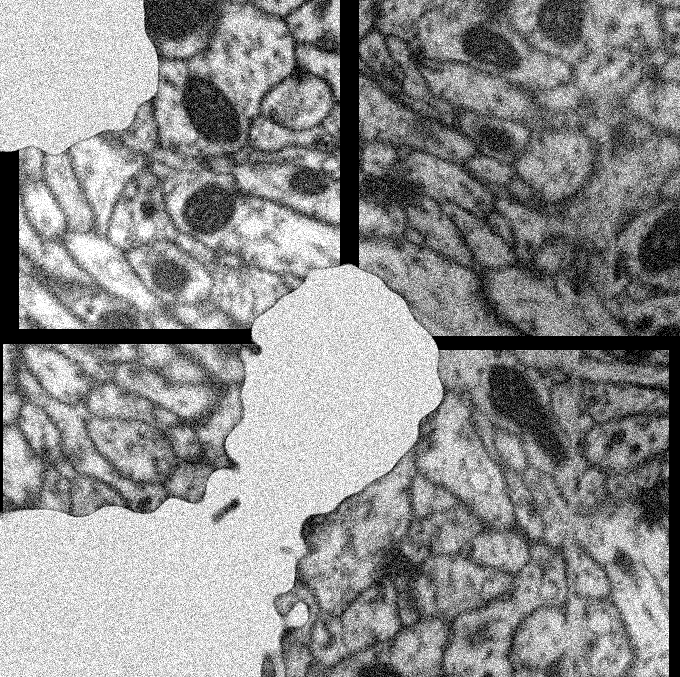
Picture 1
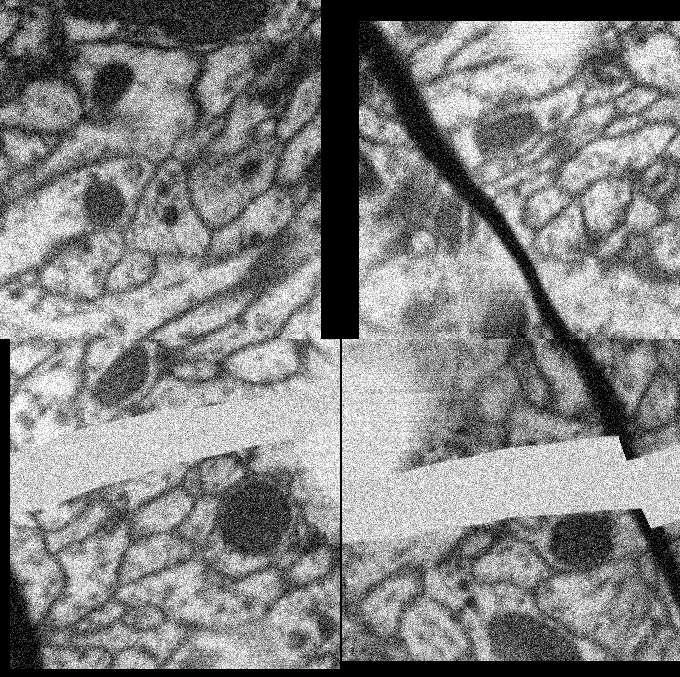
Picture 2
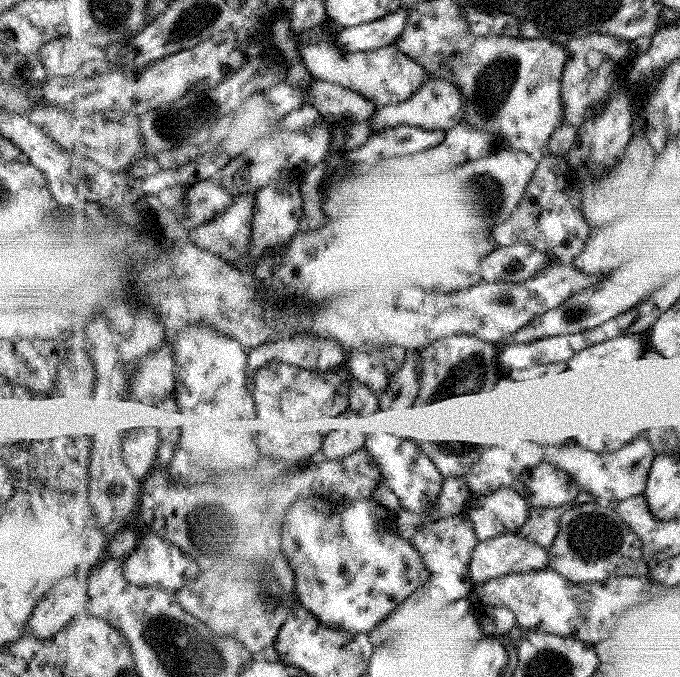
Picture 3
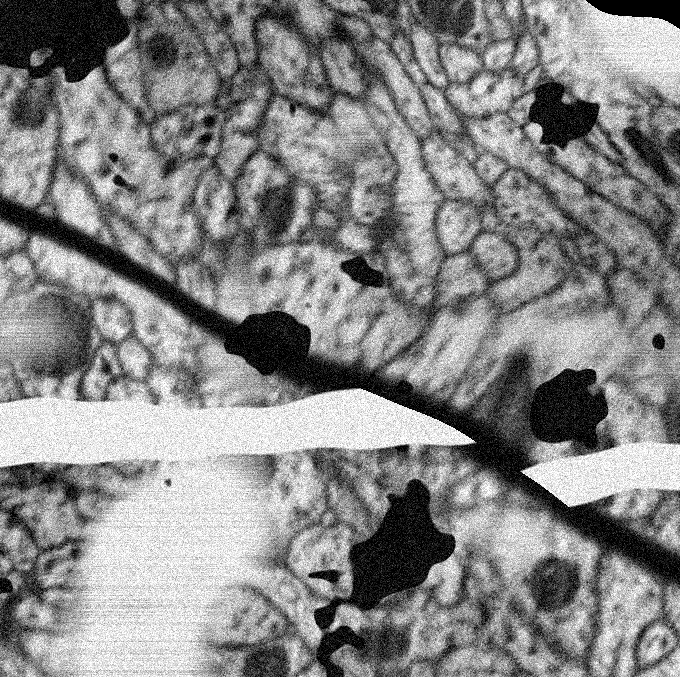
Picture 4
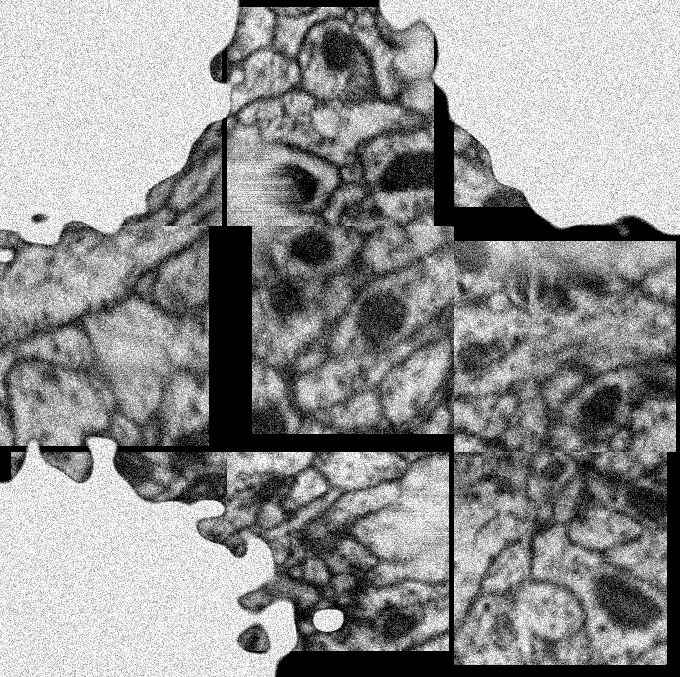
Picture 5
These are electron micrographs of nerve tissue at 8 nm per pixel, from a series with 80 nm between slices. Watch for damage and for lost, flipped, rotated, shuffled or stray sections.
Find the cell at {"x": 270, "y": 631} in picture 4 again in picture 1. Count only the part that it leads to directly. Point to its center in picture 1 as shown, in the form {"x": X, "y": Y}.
{"x": 370, "y": 619}

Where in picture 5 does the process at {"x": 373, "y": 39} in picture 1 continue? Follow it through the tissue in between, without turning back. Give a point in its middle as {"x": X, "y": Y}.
{"x": 311, "y": 484}

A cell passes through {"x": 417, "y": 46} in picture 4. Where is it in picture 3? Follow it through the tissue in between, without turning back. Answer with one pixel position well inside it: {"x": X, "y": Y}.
{"x": 370, "y": 37}

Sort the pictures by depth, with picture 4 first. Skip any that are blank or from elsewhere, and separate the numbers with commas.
4, 2, 3, 5, 1

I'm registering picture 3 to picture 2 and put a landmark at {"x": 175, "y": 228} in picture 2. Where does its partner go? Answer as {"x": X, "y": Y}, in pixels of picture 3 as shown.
{"x": 551, "y": 228}

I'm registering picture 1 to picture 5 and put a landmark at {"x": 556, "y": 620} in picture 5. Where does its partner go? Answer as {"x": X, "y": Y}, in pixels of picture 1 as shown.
{"x": 545, "y": 643}

